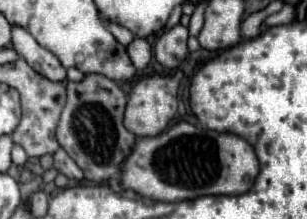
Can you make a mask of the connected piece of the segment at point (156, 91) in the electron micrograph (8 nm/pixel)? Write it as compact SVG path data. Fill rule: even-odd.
M143 77L129 93L125 125L137 137L159 135L177 113L177 81L171 77Z

